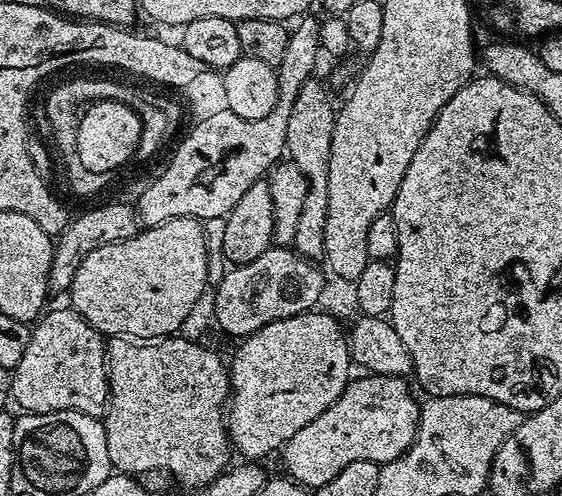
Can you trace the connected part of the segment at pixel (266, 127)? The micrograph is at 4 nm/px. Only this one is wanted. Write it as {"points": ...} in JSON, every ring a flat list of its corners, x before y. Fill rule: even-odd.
{"points":[[303,17,294,24,287,36,285,57,277,68,279,76,279,96,273,113,265,117,242,119,237,113,225,111,195,123,191,135,179,143,175,156,167,163,167,168,154,180,148,182,137,204,137,214,144,228,156,227,170,219,197,219,206,221,224,218,249,185,264,178,276,163,284,158,289,133,289,113,293,101,305,80,312,78,315,62,321,56,319,46,320,20]]}

